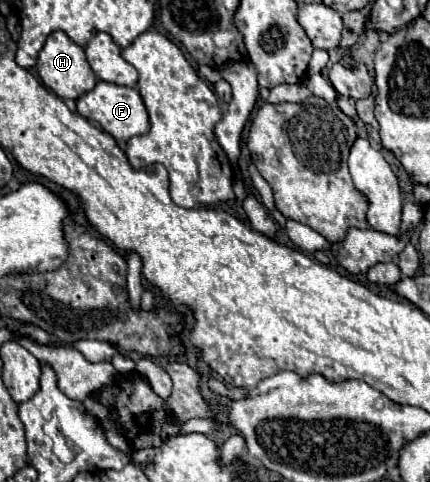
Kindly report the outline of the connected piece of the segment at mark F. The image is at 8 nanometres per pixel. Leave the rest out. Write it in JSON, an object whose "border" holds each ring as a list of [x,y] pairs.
{"border":[[[98,81],[96,87],[84,95],[80,95],[76,99],[78,105],[78,113],[82,117],[94,119],[106,133],[110,133],[116,141],[124,139],[128,141],[130,137],[136,135],[144,135],[150,129],[150,121],[148,121],[148,113],[146,107],[142,103],[142,97],[138,93],[138,89],[134,87],[122,87],[122,85],[114,85],[114,83],[106,83],[106,81]]]}

